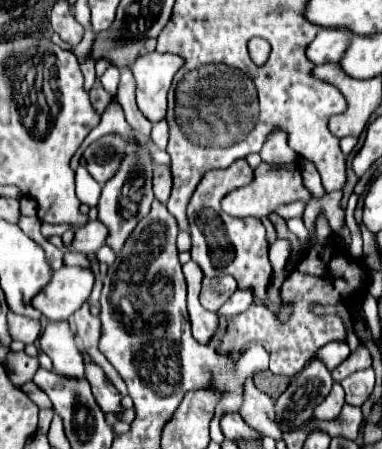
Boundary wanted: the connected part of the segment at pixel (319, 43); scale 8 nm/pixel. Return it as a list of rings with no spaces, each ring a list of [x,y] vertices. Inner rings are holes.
[[[321,28],[305,54],[313,64],[337,62],[341,52],[345,52],[345,46],[349,46],[349,40],[349,32],[329,32],[327,28]]]

